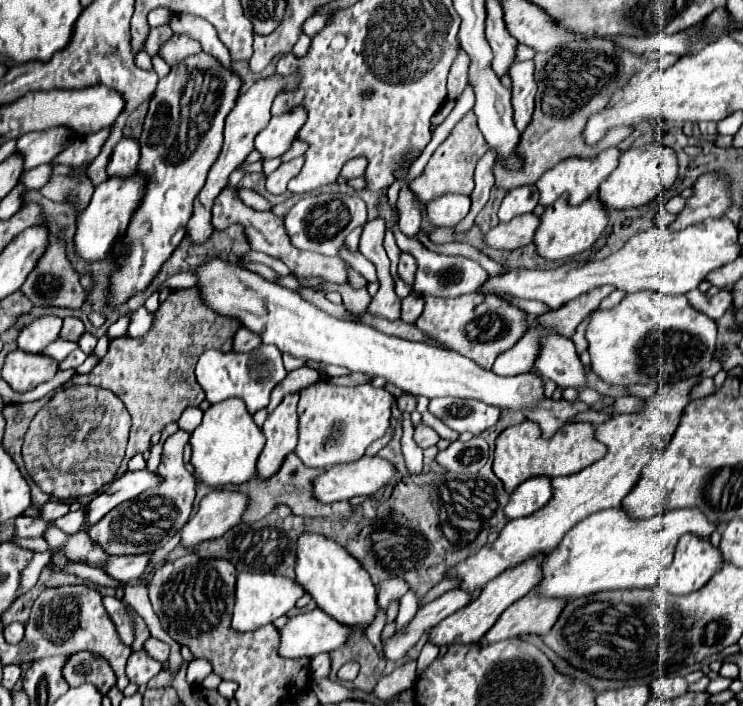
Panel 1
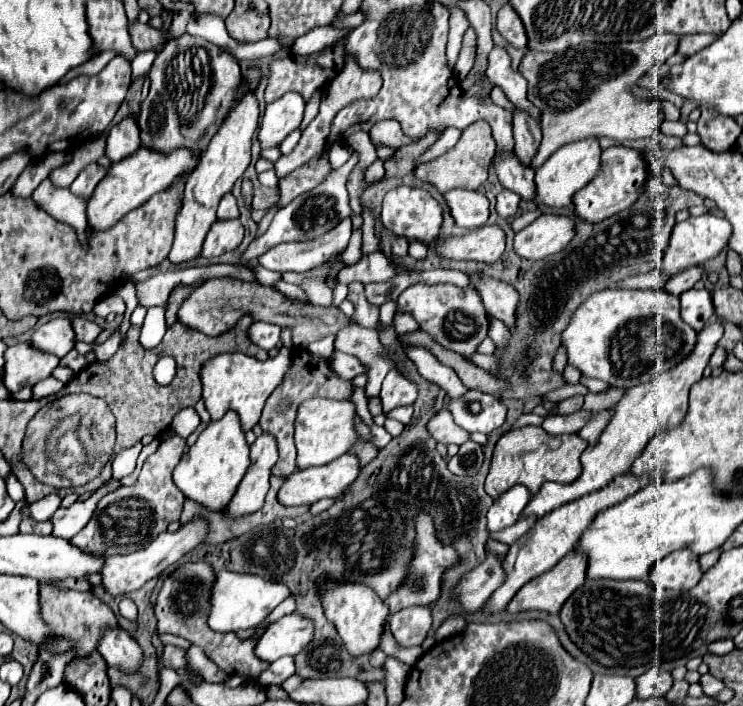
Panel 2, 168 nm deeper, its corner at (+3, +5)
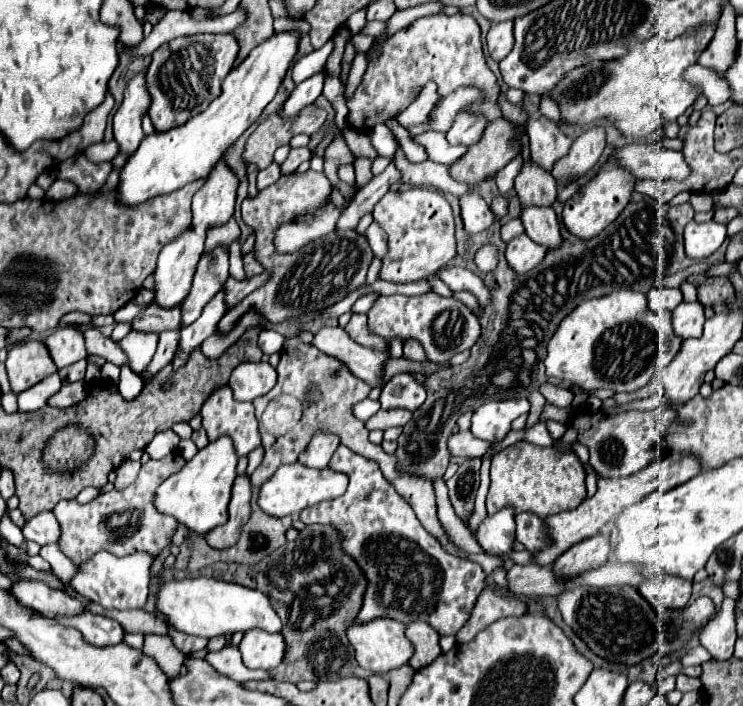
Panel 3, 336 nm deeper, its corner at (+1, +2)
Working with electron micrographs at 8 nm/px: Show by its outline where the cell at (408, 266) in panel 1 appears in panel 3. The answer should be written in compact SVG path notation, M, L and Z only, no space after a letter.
M373 222L373 224L365 230L365 236L367 236L369 246L371 246L371 250L375 252L375 256L377 256L377 258L383 258L383 256L385 256L385 230L383 230L377 222Z

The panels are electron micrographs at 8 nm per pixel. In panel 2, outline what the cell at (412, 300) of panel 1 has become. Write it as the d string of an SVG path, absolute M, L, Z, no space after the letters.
M395 313L393 317L393 327L395 327L395 333L407 333L407 331L415 331L419 329L415 317L411 317L411 313Z

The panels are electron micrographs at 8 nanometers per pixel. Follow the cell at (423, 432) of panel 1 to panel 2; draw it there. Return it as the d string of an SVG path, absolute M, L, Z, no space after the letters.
M441 409L439 413L435 413L431 417L431 421L427 423L427 433L437 441L437 443L457 443L461 445L463 441L469 439L469 433L465 429L461 429L459 425L455 425L451 413L447 413L445 409Z

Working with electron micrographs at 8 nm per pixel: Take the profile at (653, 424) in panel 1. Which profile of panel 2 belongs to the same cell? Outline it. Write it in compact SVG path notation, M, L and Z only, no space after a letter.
M711 323L709 327L699 331L699 345L695 345L695 353L691 353L691 357L687 357L687 361L681 361L675 369L653 375L651 381L647 381L643 385L627 389L625 397L611 409L613 415L611 415L607 427L601 431L597 443L589 445L583 451L583 455L581 455L583 473L573 483L547 481L539 489L539 493L533 495L529 505L523 509L521 519L527 519L527 517L539 519L539 517L559 509L561 505L567 505L567 503L581 499L597 489L603 489L615 477L619 477L631 469L633 461L643 453L647 443L657 433L681 425L687 415L687 407L689 407L689 389L693 383L697 383L703 377L703 371L709 363L711 353L717 347L717 341L721 339L721 335L723 335L723 327L719 323Z

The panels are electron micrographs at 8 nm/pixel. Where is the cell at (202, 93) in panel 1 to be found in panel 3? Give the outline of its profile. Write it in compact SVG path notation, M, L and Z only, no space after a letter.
M193 34L193 36L181 36L167 44L163 44L159 50L153 52L153 62L147 68L147 88L151 94L151 108L149 116L153 120L153 126L157 132L167 132L179 124L185 124L185 120L193 118L201 110L209 106L211 100L215 100L221 94L221 82L231 72L235 56L239 52L237 40L233 34Z

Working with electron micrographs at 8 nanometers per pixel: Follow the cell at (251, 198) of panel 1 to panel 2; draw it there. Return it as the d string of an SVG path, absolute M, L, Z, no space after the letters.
M227 193L217 209L217 219L237 219L240 217L240 212L237 205L237 199L233 193Z

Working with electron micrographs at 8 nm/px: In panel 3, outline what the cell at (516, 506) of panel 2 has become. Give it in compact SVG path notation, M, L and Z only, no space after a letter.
M513 508L499 510L493 516L487 516L475 536L477 544L483 548L489 556L503 556L511 550L515 542L515 514Z

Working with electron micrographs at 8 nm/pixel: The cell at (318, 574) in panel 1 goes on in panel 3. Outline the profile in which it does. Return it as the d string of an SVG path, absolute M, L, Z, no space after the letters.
M373 620L369 624L351 624L349 626L349 642L355 648L355 656L361 668L371 670L375 674L387 674L395 668L409 664L413 656L413 644L405 636L405 624L397 620Z

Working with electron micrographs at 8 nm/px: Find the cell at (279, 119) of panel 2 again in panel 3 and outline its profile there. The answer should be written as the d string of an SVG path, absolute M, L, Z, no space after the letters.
M315 74L315 76L307 78L305 82L297 84L285 102L281 116L285 116L285 118L295 116L295 114L299 114L301 108L313 104L317 100L317 96L323 92L323 82L325 82L325 74Z

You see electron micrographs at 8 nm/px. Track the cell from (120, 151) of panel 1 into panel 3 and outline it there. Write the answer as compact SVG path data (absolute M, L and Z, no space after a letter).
M145 70L135 74L123 92L123 104L119 106L117 114L113 116L113 130L115 140L119 142L121 152L135 152L141 140L145 138L145 132L141 128L141 120L147 114L151 104L151 96L147 92L145 84Z

